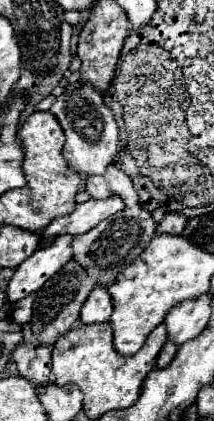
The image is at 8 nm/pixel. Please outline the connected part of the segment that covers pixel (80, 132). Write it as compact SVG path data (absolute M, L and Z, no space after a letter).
M68 84L64 92L56 98L50 112L58 118L66 134L66 144L62 156L68 162L68 168L86 176L100 176L114 162L118 154L118 126L110 108L104 104L102 96L90 88L90 84Z

